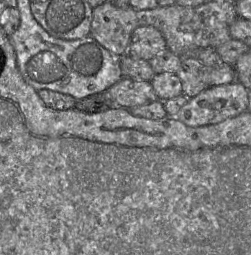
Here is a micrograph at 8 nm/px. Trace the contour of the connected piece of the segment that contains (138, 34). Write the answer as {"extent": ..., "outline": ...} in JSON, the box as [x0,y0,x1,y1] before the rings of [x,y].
{"extent":[128,25,166,61],"outline":[[[144,25],[132,32],[128,54],[149,61],[166,49],[166,41],[161,32],[153,26]]]}

